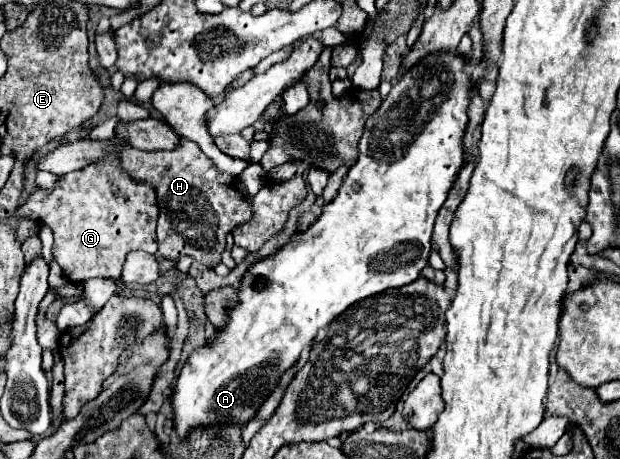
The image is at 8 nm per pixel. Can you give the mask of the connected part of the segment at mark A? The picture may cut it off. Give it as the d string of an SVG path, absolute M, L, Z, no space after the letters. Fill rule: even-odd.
M439 51L439 53L431 53L427 57L423 57L421 61L417 61L409 71L405 71L405 75L401 75L395 85L391 87L389 95L385 97L385 101L379 105L379 109L365 121L365 129L363 135L359 139L359 159L357 163L349 169L349 173L343 179L343 185L337 193L337 197L323 207L323 213L319 215L319 219L305 231L297 233L283 249L279 249L275 255L267 257L265 261L255 263L247 275L241 281L241 289L239 289L239 305L229 313L229 325L227 329L217 331L215 343L207 343L201 349L195 349L187 363L181 369L179 381L177 381L177 393L173 395L173 411L175 411L175 425L177 425L177 433L179 437L189 435L191 427L197 425L215 425L215 423L247 423L259 409L259 405L263 403L263 399L275 389L277 381L281 379L281 375L293 367L303 351L305 345L309 345L317 331L327 327L339 313L343 313L351 303L357 303L365 297L377 295L385 289L393 289L393 287L403 287L413 283L419 277L419 271L427 265L429 259L429 251L431 251L431 233L433 233L433 223L437 217L437 211L441 209L441 205L445 203L463 163L465 163L465 149L463 149L463 135L467 129L467 107L471 103L471 89L473 89L473 81L467 73L467 65L469 65L469 57L459 55L457 51Z

